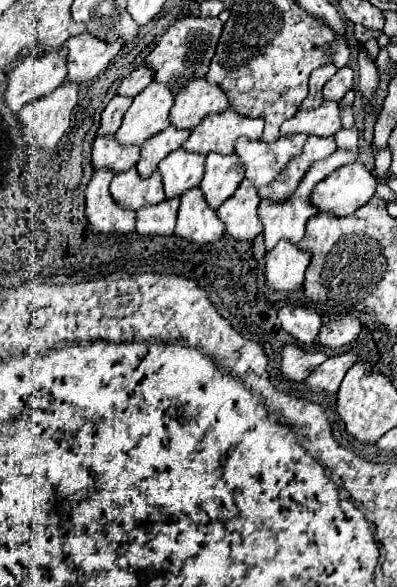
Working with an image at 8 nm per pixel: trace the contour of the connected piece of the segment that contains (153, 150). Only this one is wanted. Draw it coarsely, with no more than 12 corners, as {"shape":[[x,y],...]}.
{"shape":[[175,126],[141,144],[139,176],[147,178],[157,164],[191,136]]}

